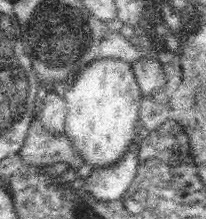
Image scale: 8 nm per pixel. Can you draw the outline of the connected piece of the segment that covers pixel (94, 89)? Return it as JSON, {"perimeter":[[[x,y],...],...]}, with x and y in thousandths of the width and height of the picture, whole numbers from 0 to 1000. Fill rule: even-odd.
{"perimeter":[[[534,265],[442,279],[350,361],[306,452],[325,484],[311,626],[422,776],[583,744],[646,653],[680,635],[665,598],[699,443],[626,288]]]}

